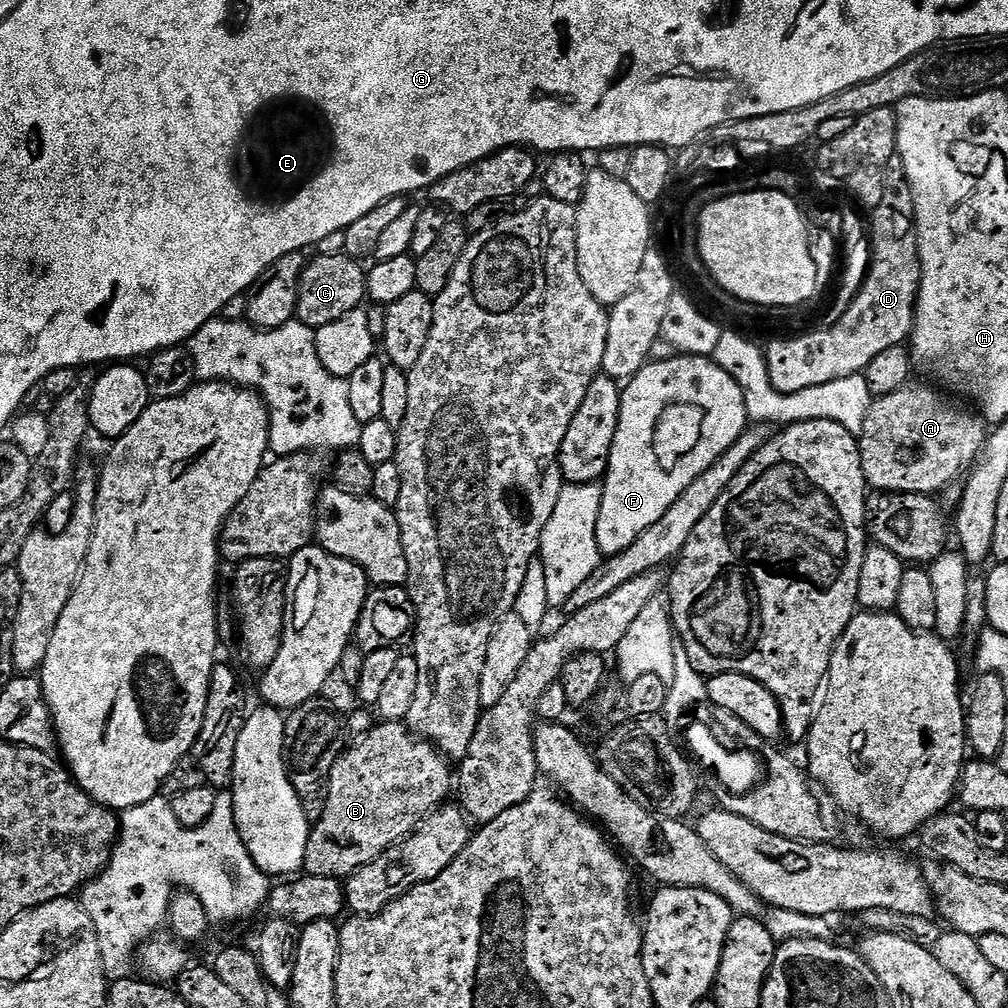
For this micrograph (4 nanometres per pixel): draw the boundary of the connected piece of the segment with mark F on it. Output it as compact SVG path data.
M672 354L669 360L656 360L644 365L623 385L620 394L618 430L608 459L608 471L602 481L596 541L605 557L617 556L638 537L703 474L715 460L749 427L744 389L726 370L707 356Z

